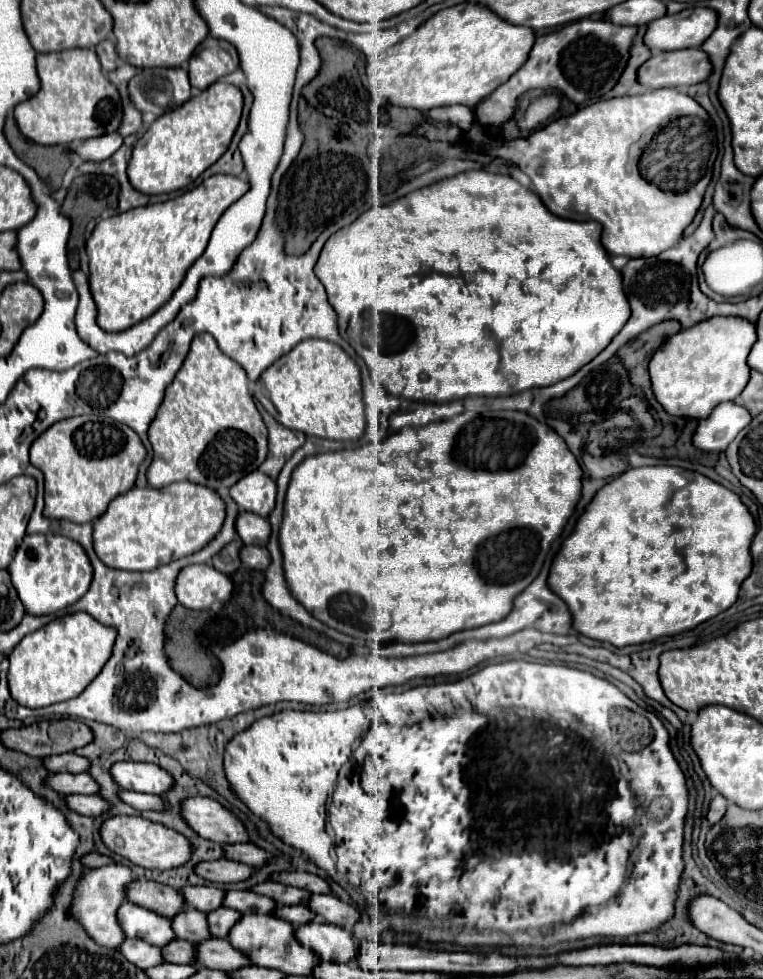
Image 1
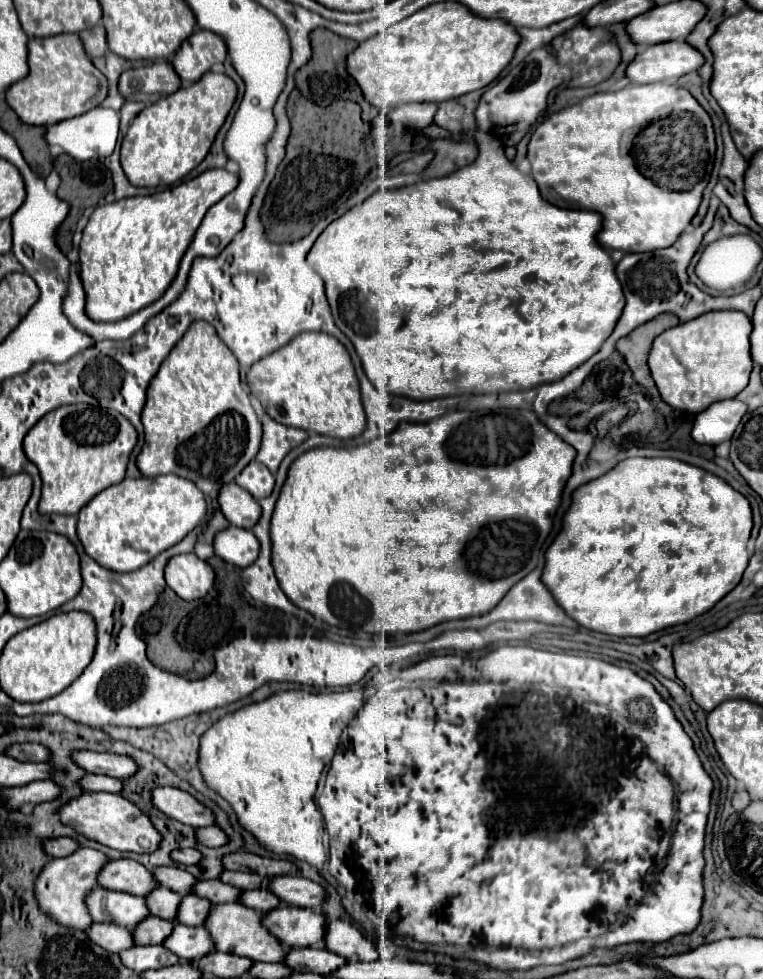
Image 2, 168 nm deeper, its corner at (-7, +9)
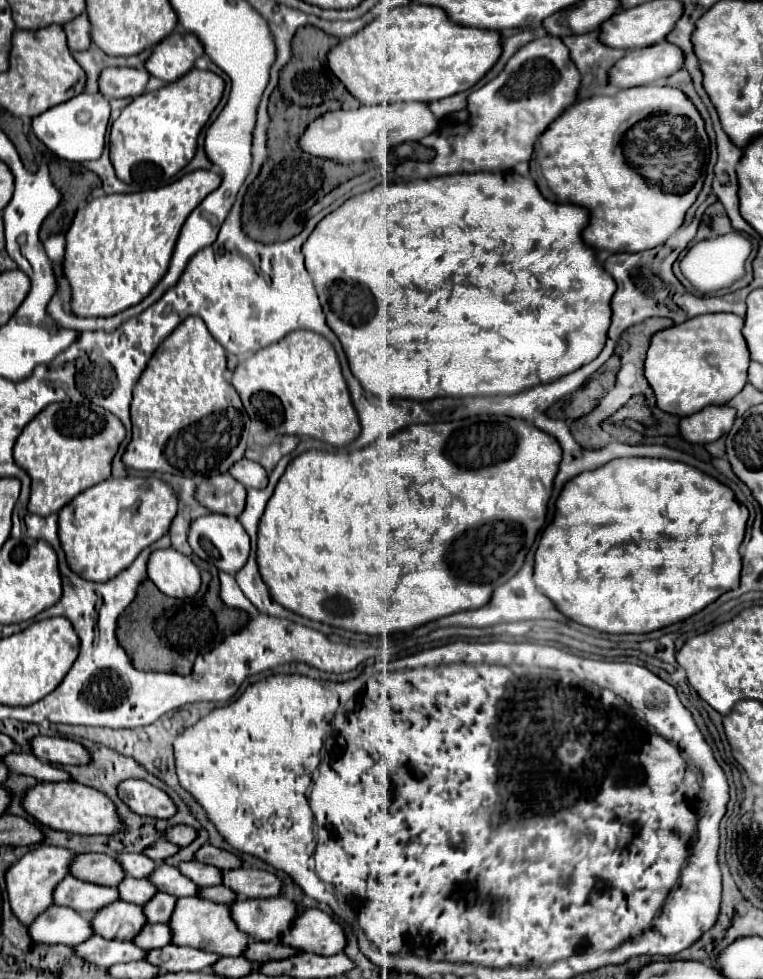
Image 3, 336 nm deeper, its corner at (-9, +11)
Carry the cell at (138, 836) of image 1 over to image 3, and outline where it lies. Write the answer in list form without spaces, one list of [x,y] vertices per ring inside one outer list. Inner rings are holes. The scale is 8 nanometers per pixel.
[[[38,782],[34,788],[26,790],[22,798],[22,808],[42,826],[52,830],[62,830],[68,834],[114,834],[122,830],[120,818],[114,804],[98,790],[82,786],[78,782]]]

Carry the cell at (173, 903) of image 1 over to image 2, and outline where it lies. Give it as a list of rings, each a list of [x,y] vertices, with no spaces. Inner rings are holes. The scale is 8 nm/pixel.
[[[112,860],[108,862],[100,876],[100,886],[108,890],[120,890],[134,896],[148,896],[152,888],[156,888],[156,880],[152,870],[134,862],[134,860]]]

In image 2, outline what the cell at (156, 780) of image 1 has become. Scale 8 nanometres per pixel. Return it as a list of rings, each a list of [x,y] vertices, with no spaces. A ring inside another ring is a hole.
[[[76,752],[74,760],[92,774],[104,774],[124,780],[124,776],[136,774],[136,762],[132,762],[132,756],[120,756],[120,754],[98,754],[98,752]]]

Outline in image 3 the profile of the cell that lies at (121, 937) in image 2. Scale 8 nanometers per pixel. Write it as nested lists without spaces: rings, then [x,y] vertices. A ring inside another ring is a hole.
[[[50,906],[46,914],[38,914],[28,926],[30,938],[42,944],[78,944],[90,938],[92,924],[84,920],[78,912],[64,906]]]

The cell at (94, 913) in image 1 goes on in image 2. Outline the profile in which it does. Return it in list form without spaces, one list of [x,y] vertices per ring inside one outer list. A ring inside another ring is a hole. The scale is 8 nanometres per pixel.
[[[80,848],[78,852],[74,852],[72,856],[64,856],[64,858],[54,858],[38,876],[36,882],[36,900],[40,904],[40,908],[44,912],[48,912],[48,916],[52,916],[56,922],[66,924],[70,928],[80,928],[80,930],[88,930],[94,920],[88,912],[88,892],[92,892],[92,888],[98,888],[98,880],[96,874],[100,874],[100,868],[104,868],[104,864],[108,864],[108,856],[100,850],[94,848]]]

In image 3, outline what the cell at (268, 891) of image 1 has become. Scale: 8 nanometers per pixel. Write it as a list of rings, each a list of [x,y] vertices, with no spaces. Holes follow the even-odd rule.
[[[190,860],[190,862],[180,862],[178,870],[182,874],[186,874],[186,878],[190,878],[196,886],[216,886],[220,884],[220,870],[214,866],[206,866],[202,862]]]

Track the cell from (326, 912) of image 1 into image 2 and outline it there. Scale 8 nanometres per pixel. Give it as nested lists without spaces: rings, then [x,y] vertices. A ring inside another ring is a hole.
[[[276,876],[270,878],[270,892],[274,892],[284,904],[294,904],[302,908],[322,906],[328,898],[328,892],[314,880],[302,876]]]

